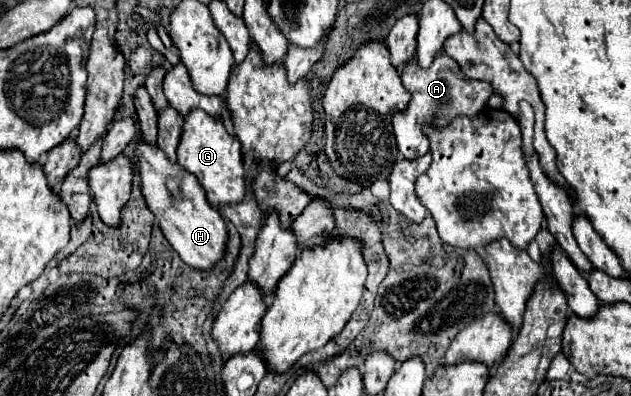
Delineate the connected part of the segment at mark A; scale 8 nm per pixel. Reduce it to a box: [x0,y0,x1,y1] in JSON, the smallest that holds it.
[393,52,493,160]

